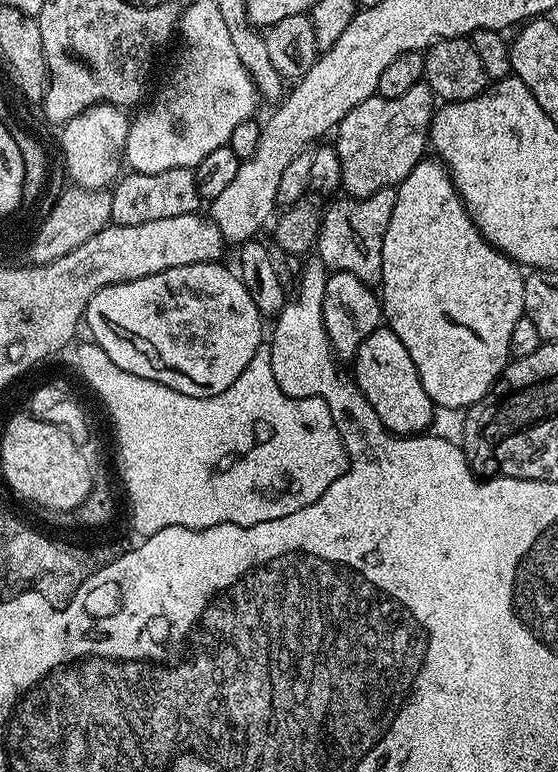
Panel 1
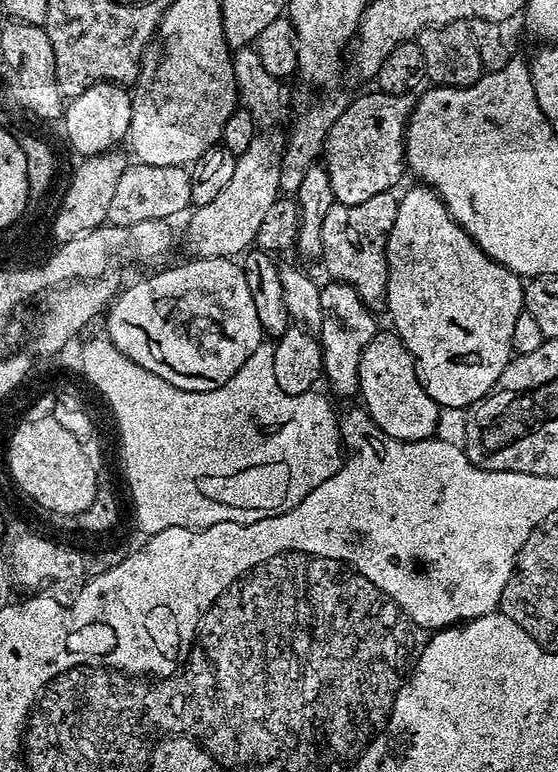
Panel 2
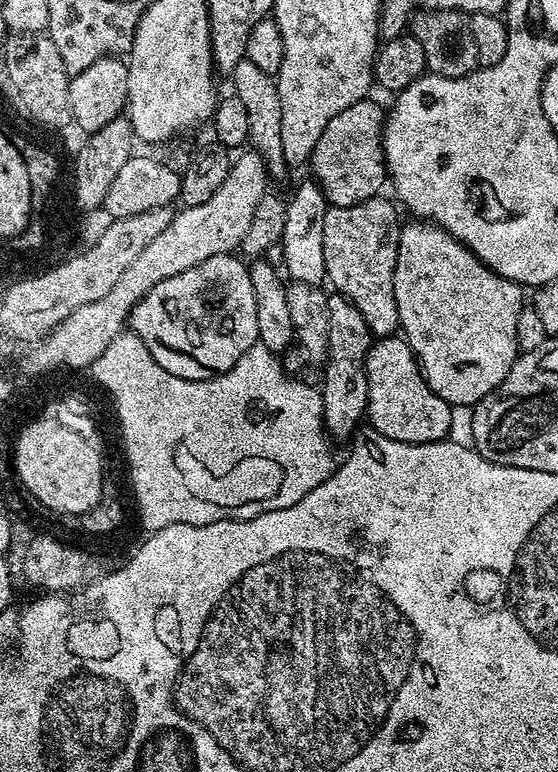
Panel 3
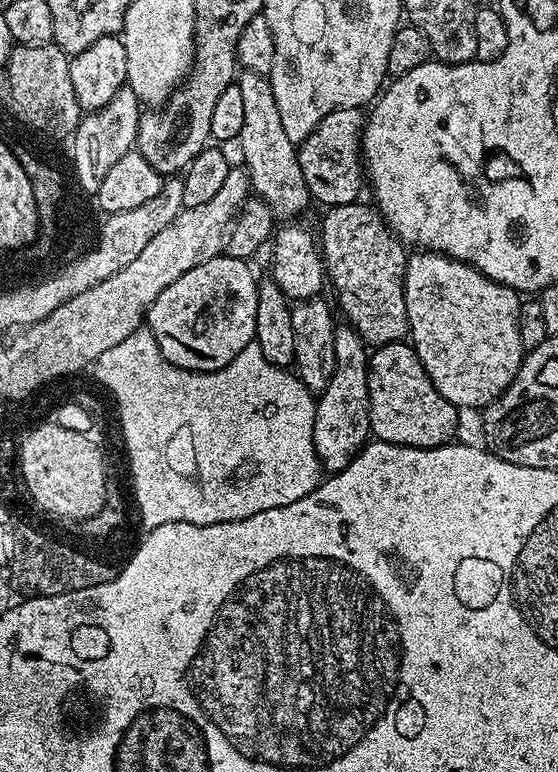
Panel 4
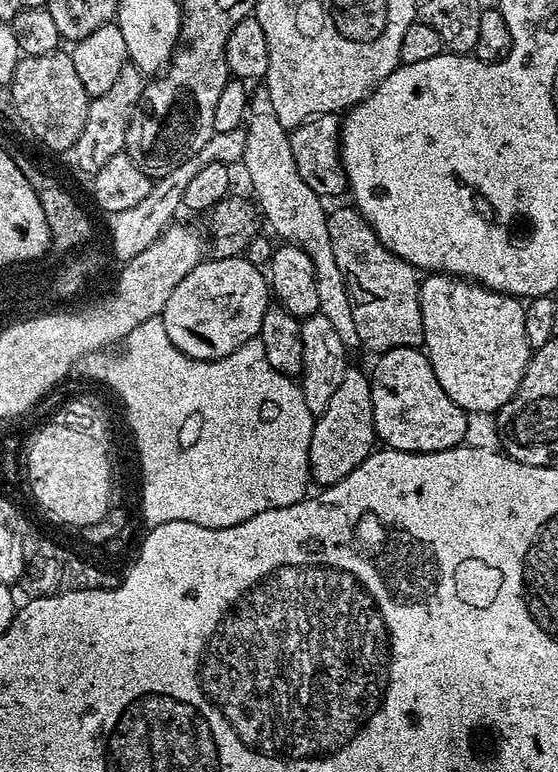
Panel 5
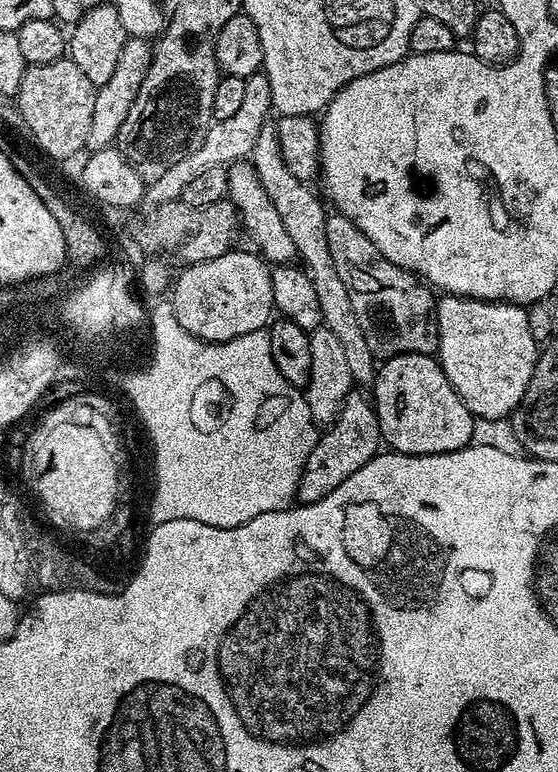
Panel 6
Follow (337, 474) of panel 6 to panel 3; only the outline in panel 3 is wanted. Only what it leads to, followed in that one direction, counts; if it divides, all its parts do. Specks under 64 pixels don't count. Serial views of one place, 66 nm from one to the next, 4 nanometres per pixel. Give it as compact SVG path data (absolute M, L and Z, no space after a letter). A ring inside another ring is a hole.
M339 294L328 298L328 358L323 365L324 384L319 385L324 411L324 430L329 437L347 441L361 427L368 410L368 379L364 363L366 354L373 346L374 337L366 326L366 318L346 297ZM360 424L360 425L359 425ZM349 435L349 436L348 436ZM348 436L348 437L347 437Z

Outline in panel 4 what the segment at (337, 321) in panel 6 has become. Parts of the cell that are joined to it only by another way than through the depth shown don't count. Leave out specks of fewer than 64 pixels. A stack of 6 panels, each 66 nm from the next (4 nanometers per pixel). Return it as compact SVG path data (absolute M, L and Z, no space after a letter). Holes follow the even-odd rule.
M245 71L239 73L235 83L238 90L242 90L242 102L246 114L242 121L238 145L240 144L240 152L244 155L242 164L247 171L251 191L259 196L261 200L264 200L266 206L270 206L273 217L280 219L281 216L281 221L291 221L293 218L299 217L296 216L299 212L307 210L308 204L313 203L313 198L306 186L306 178L302 178L302 166L298 166L297 145L292 144L290 138L286 138L286 129L282 126L282 117L278 115L278 106L274 102L272 83L270 83L267 76Z

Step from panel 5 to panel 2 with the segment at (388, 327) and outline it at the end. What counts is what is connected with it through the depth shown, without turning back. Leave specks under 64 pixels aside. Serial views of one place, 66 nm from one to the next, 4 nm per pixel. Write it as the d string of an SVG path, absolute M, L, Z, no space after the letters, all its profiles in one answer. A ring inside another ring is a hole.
M392 192L374 194L367 202L358 202L358 206L346 206L334 203L326 210L326 222L322 222L322 254L320 260L324 268L336 280L345 284L355 296L372 312L380 314L385 311L386 246L390 238L390 226L394 226L397 197Z

